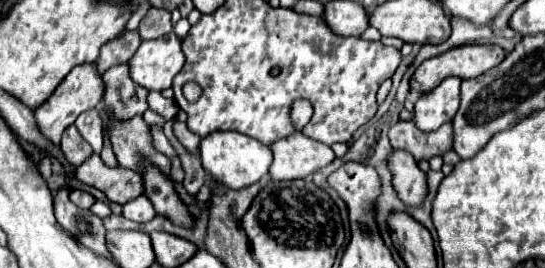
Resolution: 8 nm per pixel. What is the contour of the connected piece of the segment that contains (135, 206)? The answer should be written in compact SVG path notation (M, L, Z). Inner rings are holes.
M139 196L139 198L123 204L123 216L133 222L149 222L155 218L155 210L153 210L153 204L149 202L149 198Z

